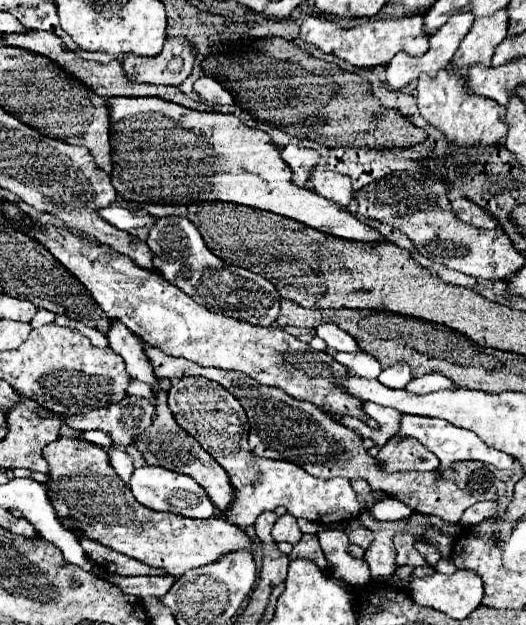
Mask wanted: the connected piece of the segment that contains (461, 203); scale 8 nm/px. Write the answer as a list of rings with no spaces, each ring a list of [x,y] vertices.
[[[467,197],[453,199],[453,211],[457,213],[457,217],[461,217],[461,221],[465,221],[469,225],[475,225],[481,229],[497,229],[499,227],[499,221],[489,211],[485,211],[483,207],[479,207],[477,203],[473,203]]]

